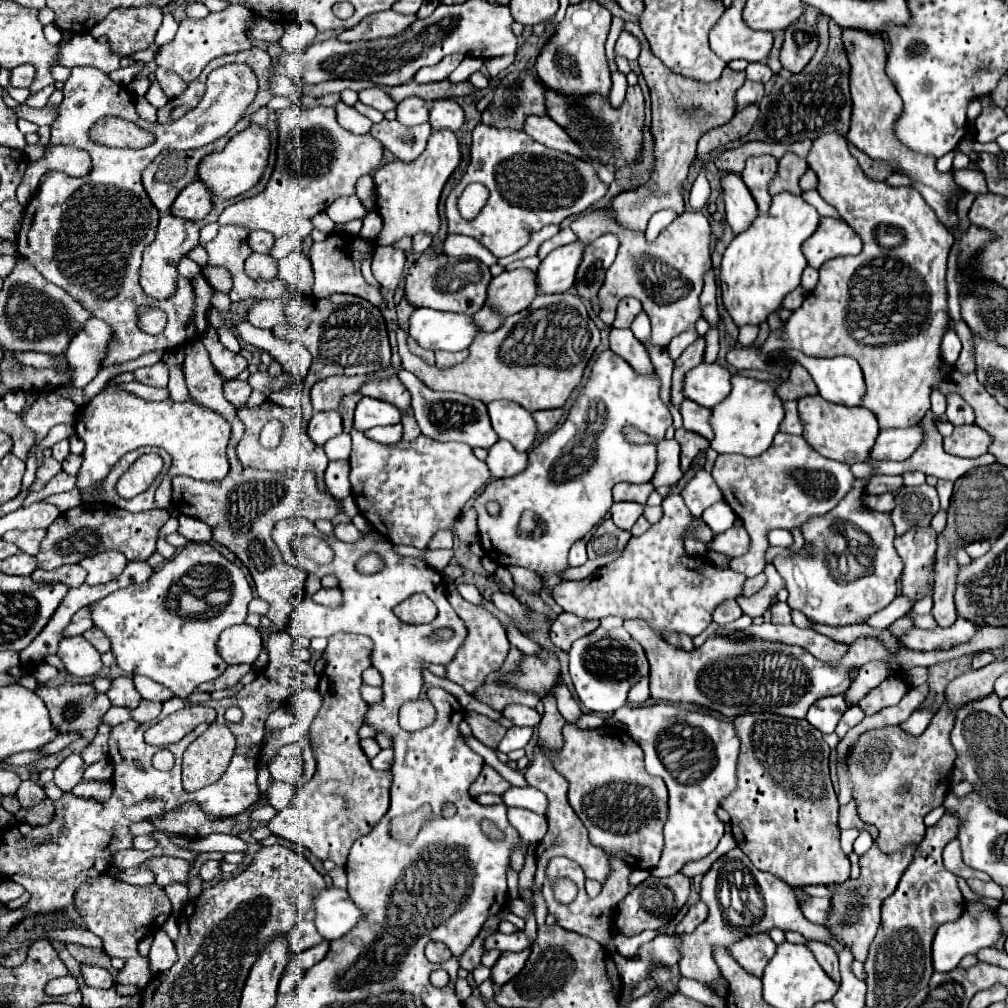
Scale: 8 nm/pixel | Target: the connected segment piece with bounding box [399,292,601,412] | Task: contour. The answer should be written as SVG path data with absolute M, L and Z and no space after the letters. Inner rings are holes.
M563 292L563 294L539 294L527 310L521 310L509 316L499 330L491 334L481 332L471 344L469 356L461 364L455 364L451 368L441 370L437 366L429 366L407 348L407 340L399 340L399 356L401 356L403 368L419 376L419 380L423 380L429 388L461 392L475 400L483 400L485 404L493 400L513 400L521 404L523 408L527 408L529 412L535 412L535 410L549 410L549 408L565 406L571 392L579 386L585 366L599 344L601 344L599 328L589 318L583 300L579 300L575 292Z

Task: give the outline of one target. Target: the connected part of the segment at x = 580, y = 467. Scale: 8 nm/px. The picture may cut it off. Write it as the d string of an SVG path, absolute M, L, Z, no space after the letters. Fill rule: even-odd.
M611 350L601 352L591 370L591 378L573 404L567 420L559 430L555 430L529 452L529 468L511 478L491 480L483 494L475 500L475 510L479 514L479 536L487 556L491 556L493 562L497 560L501 566L521 566L537 572L545 580L545 590L553 594L553 588L563 582L561 574L569 568L567 554L573 542L581 540L593 526L597 526L613 506L613 486L617 482L645 484L651 482L657 472L655 444L631 444L627 442L623 430L633 426L641 432L647 432L647 436L661 440L671 424L671 412L659 398L659 378L635 376L633 368L623 358L615 356ZM487 502L497 502L501 506L501 512L497 516L491 516L485 508Z

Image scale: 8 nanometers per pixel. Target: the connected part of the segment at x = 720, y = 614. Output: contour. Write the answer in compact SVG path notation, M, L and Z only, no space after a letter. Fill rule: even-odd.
M729 598L729 600L723 600L715 612L713 612L713 622L717 622L719 626L725 626L727 622L733 622L741 616L741 608L737 604L737 598Z

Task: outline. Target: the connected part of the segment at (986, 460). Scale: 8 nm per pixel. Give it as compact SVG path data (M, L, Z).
M931 410L921 420L921 424L927 424L927 444L923 444L923 448L919 448L919 452L915 452L911 458L907 458L903 462L891 462L891 460L881 462L881 460L869 458L869 464L871 464L871 468L875 472L875 476L903 474L903 472L919 470L923 474L931 474L935 478L955 482L967 470L979 466L989 466L989 464L995 462L995 458L990 453L975 459L960 458L947 454L943 450L943 437L937 428L933 426Z

